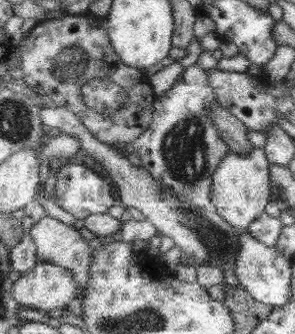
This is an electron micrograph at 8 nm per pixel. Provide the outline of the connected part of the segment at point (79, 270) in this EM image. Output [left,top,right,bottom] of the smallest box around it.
[30,215,94,316]

